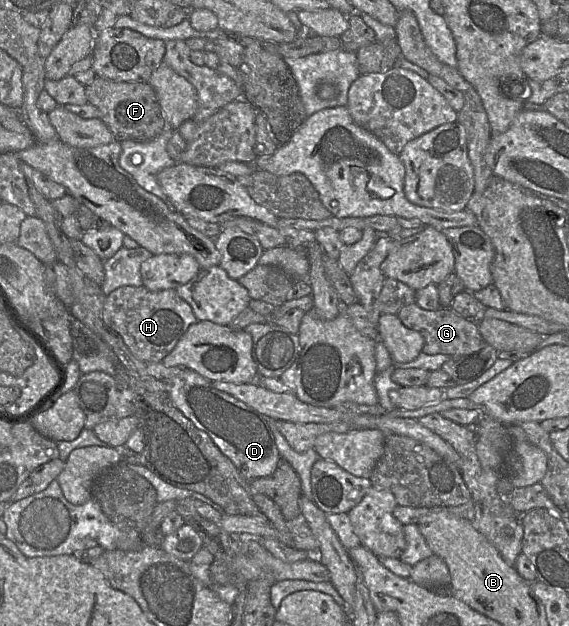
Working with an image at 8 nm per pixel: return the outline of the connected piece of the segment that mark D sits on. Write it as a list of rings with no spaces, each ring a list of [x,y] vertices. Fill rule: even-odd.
[[[182,368],[179,374],[163,383],[166,384],[166,392],[173,404],[197,428],[211,437],[245,480],[250,482],[256,478],[266,477],[276,470],[282,457],[274,437],[275,419],[261,414],[232,395],[217,390],[212,381],[188,368]]]

